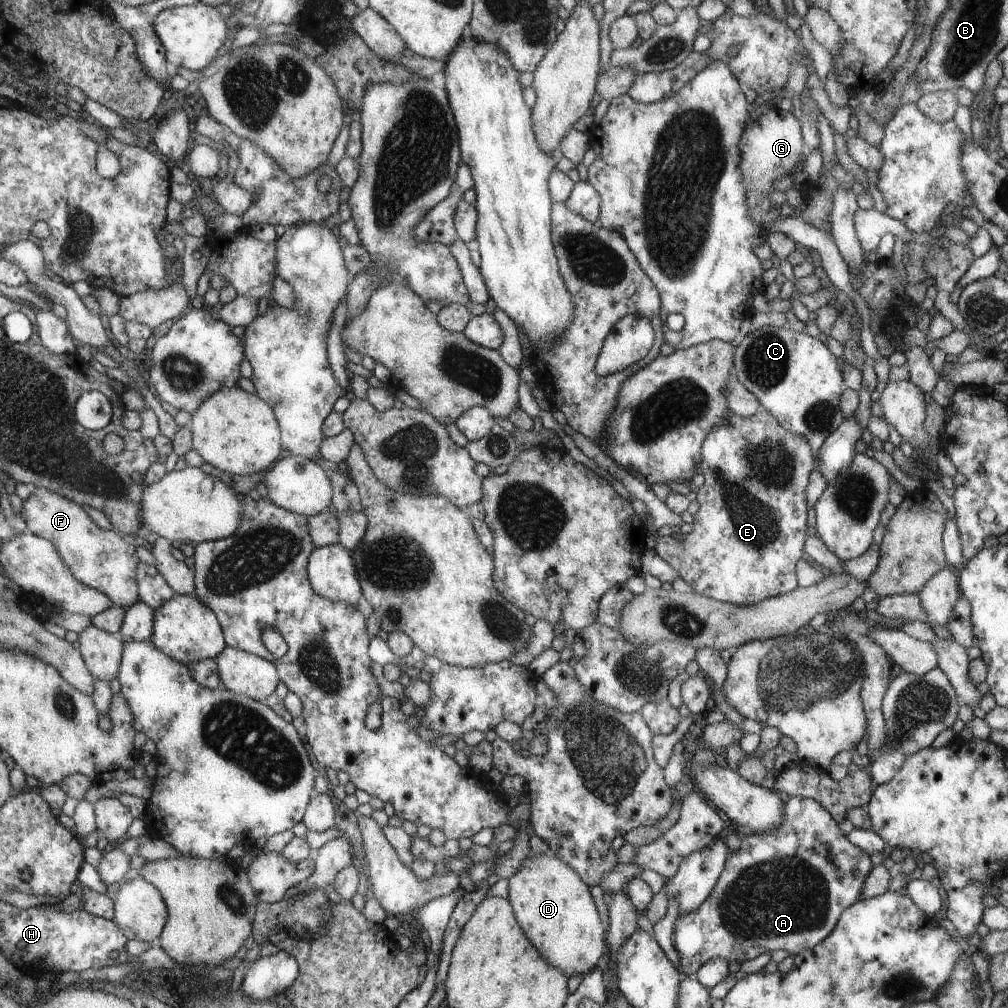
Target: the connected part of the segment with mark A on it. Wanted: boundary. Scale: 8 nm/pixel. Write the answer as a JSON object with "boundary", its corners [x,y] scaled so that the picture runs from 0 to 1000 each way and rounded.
{"boundary":[[[784,791],[781,799],[778,800],[778,813],[776,813],[776,817],[772,821],[760,823],[756,827],[754,825],[750,825],[750,827],[740,825],[740,829],[736,831],[734,841],[722,848],[716,867],[714,867],[704,887],[694,897],[694,901],[690,905],[677,905],[671,911],[667,933],[676,956],[674,965],[678,966],[679,969],[687,969],[706,950],[717,950],[722,954],[730,952],[730,954],[737,955],[740,952],[746,952],[750,948],[758,946],[758,944],[768,944],[768,942],[774,942],[775,940],[780,942],[782,946],[785,946],[785,950],[792,945],[798,944],[798,942],[808,940],[808,938],[817,934],[817,931],[820,931],[825,926],[825,923],[828,923],[832,911],[836,909],[837,903],[840,903],[841,899],[847,898],[849,894],[854,892],[857,875],[860,875],[861,867],[864,867],[866,861],[862,847],[859,847],[857,843],[853,843],[853,840],[847,839],[843,832],[835,827],[829,813],[815,797],[802,791]]]}

